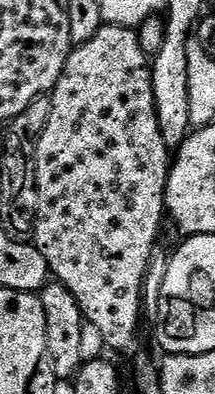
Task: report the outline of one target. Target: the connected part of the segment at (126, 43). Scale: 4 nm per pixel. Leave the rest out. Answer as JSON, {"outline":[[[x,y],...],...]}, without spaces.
{"outline":[[[104,24],[100,28],[100,32],[96,32],[96,36],[92,36],[92,40],[88,40],[88,44],[80,44],[71,49],[68,60],[64,64],[64,72],[60,76],[60,80],[54,85],[52,93],[49,95],[50,111],[48,112],[48,124],[44,128],[44,132],[38,141],[36,148],[36,180],[38,181],[38,219],[34,225],[34,232],[32,235],[32,244],[37,250],[42,251],[42,255],[48,260],[50,265],[50,273],[57,281],[62,282],[80,304],[80,308],[86,311],[86,316],[91,327],[98,329],[98,334],[111,346],[114,350],[119,350],[122,354],[134,354],[138,350],[138,333],[142,330],[142,318],[144,319],[144,303],[142,300],[142,289],[146,286],[146,274],[150,270],[150,264],[156,257],[154,245],[158,242],[158,233],[162,230],[162,218],[164,222],[164,215],[166,214],[166,181],[170,175],[170,167],[172,165],[172,151],[164,144],[164,136],[160,132],[160,124],[158,123],[158,116],[156,110],[156,100],[154,99],[154,92],[152,90],[152,72],[150,67],[152,65],[151,55],[146,54],[143,45],[140,42],[138,30],[129,26],[112,26]]]}

